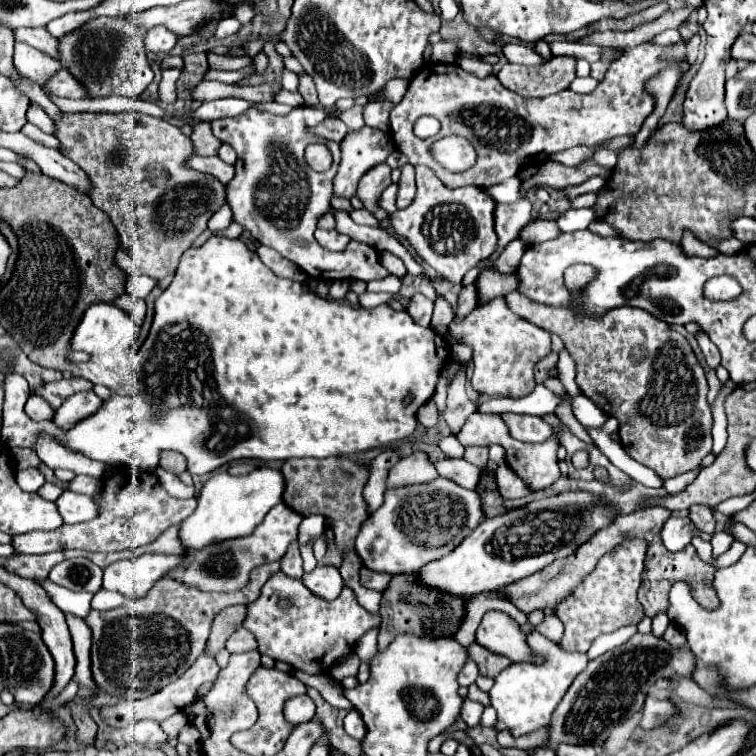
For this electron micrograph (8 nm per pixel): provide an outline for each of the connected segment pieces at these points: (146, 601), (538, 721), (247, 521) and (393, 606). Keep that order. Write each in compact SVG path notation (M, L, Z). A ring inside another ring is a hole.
M280 562L264 564L252 570L250 580L236 592L202 592L170 576L160 578L156 586L140 600L126 602L114 610L92 610L86 624L92 630L92 676L98 688L124 700L140 700L174 682L204 652L214 616L234 604L254 602L264 582L280 570Z
M536 630L528 634L528 646L532 646L532 650L536 650L544 658L544 662L536 664L536 666L510 664L506 670L500 672L500 676L496 676L496 680L494 680L496 684L490 690L492 706L498 712L496 730L508 728L514 738L548 726L548 718L550 718L552 710L560 704L560 698L566 694L572 680L588 664L588 656L584 652L564 650L560 644L548 640L546 636L542 636Z
M262 466L246 476L230 476L228 472L214 474L200 488L196 510L180 524L180 544L184 550L200 550L210 544L218 544L230 538L242 538L254 532L264 520L268 510L282 502L284 476L280 470Z
M402 574L402 576L394 576L388 590L382 594L380 616L382 616L382 626L378 634L378 650L382 652L388 648L392 638L396 638L396 634L402 634L404 630L412 630L414 634L420 634L420 628L422 628L424 636L430 636L430 638L454 634L464 616L464 600L452 598L450 594L440 594L436 590L428 590L416 584L412 576ZM430 596L436 596L436 602Z

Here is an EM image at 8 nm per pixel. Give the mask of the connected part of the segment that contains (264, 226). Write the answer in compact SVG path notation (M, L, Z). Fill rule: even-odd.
M300 106L286 116L248 110L240 116L212 122L214 136L238 152L236 176L226 184L234 222L242 224L260 244L274 248L316 280L368 282L386 278L388 270L380 266L376 248L351 240L342 252L332 252L322 248L314 238L318 218L330 210L332 178L340 162L340 148L336 142L324 142L304 132L306 126L316 126L324 118L324 110ZM312 142L324 142L334 156L332 168L322 174L310 170L304 162L304 148Z

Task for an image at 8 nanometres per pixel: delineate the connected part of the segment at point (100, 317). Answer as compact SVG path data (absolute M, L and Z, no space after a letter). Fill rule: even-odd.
M96 302L84 312L72 338L72 350L84 350L90 354L100 354L114 346L130 350L136 336L138 326L128 312L108 302Z

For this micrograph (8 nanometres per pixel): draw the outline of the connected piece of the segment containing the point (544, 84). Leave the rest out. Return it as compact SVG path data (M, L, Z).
M552 56L548 62L532 68L504 64L498 78L508 90L524 98L544 98L570 86L576 78L576 58Z

